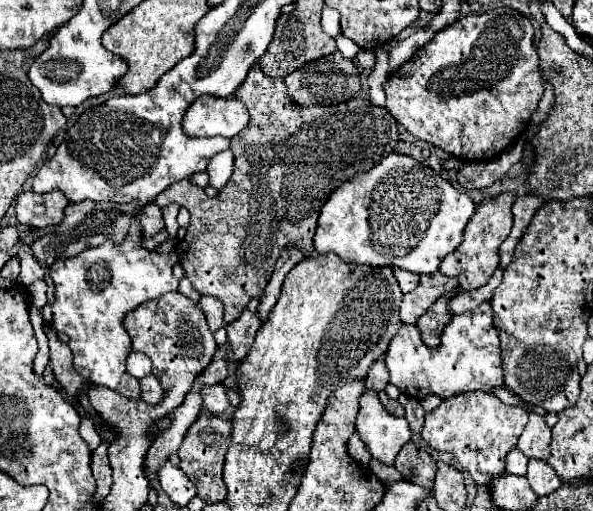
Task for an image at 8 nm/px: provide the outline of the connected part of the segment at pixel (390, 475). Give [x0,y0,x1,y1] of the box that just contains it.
[370,458,402,486]

